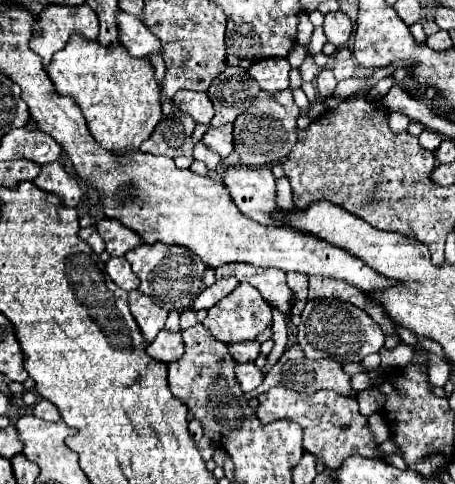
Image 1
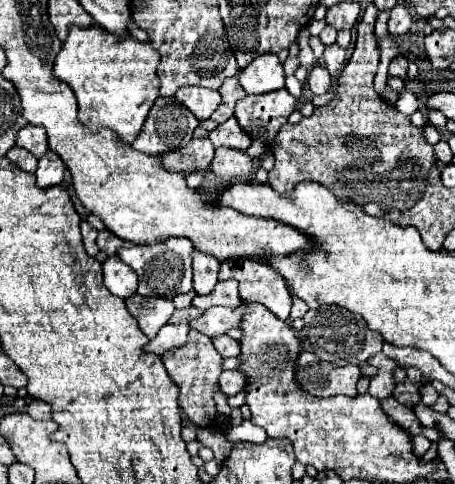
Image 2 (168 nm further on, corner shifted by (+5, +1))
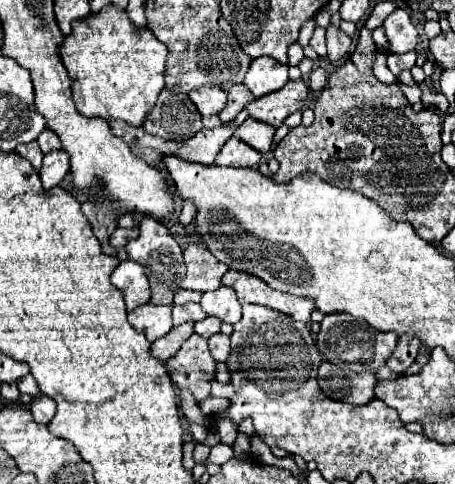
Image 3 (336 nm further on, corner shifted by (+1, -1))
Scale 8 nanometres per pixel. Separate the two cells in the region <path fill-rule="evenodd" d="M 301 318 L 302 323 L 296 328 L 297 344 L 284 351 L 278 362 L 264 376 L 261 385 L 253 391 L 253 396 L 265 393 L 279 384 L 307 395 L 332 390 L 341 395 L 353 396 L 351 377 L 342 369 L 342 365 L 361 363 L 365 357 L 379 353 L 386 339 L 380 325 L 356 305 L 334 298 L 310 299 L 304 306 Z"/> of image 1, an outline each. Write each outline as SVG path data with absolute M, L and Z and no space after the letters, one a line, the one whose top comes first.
M310 299L301 314L302 323L296 328L297 345L311 360L334 360L341 365L361 363L362 360L379 353L386 336L380 325L356 305L340 299Z
M292 345L284 351L284 354L278 359L278 362L271 367L269 373L264 376L264 379L253 391L253 396L256 397L260 393L265 393L272 386L279 384L287 385L289 389L296 390L298 393L313 395L321 390L332 390L341 395L353 396L354 391L350 385L350 375L347 375L342 369L341 363L334 360L311 360L308 359L300 346Z

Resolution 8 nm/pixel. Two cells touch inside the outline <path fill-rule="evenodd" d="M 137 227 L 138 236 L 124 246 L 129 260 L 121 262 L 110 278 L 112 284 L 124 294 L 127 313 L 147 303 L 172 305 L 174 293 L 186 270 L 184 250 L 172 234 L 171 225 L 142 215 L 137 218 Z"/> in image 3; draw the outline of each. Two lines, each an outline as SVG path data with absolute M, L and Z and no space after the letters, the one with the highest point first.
M142 215L137 218L138 236L124 246L129 259L143 266L151 285L152 297L150 303L158 305L172 305L174 293L178 289L180 279L184 278L186 266L184 250L179 246L176 237L172 234L171 225L157 218Z
M134 260L121 262L110 278L112 284L124 294L126 312L129 313L142 304L150 303L151 285L143 266Z

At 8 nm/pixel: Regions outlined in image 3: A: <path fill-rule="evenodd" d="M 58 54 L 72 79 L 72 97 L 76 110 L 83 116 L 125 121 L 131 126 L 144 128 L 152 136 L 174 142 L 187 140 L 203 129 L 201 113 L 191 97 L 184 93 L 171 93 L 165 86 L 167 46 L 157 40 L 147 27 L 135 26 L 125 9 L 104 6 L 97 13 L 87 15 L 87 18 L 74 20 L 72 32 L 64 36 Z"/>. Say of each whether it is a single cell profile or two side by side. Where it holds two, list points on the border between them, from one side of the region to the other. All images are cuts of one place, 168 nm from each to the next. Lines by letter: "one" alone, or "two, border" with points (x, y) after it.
A: two, border (165, 86), (159, 92), (156, 101), (144, 117), (142, 126)

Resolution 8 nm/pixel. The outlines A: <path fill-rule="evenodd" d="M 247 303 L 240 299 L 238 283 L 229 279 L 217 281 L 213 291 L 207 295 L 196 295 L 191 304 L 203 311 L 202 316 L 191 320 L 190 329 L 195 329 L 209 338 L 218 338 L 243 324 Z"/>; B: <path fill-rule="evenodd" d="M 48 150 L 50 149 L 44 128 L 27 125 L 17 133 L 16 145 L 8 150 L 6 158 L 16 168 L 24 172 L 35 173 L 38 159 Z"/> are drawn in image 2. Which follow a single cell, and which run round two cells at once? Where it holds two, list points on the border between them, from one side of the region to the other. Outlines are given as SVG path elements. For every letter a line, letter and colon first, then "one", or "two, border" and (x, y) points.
A: two, border (240, 299), (238, 305), (234, 307), (211, 305), (203, 311)
B: two, border (15, 145), (27, 149), (38, 158)

